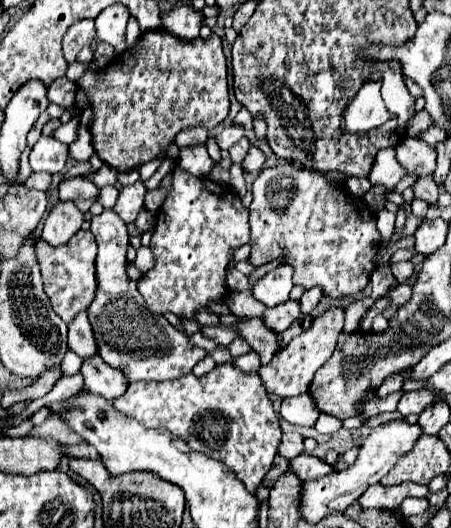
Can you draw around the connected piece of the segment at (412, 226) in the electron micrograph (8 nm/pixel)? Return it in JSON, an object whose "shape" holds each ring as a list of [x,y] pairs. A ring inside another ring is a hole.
{"shape":[[[410,213],[407,217],[407,221],[405,223],[405,229],[403,230],[403,233],[401,235],[397,235],[397,233],[394,233],[390,239],[390,242],[399,241],[399,239],[403,239],[408,236],[414,235],[417,227],[425,220],[425,218],[418,218],[413,215],[413,213]]]}

